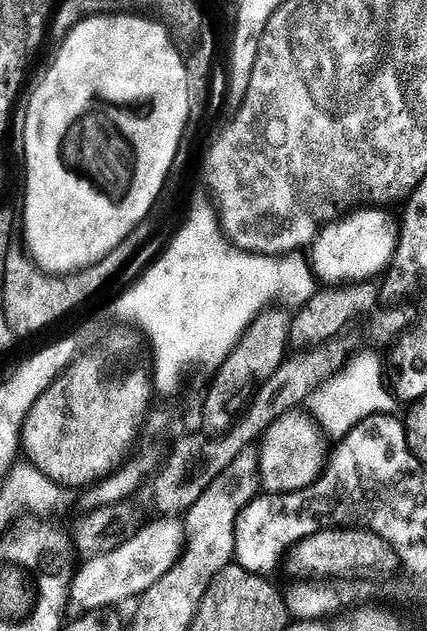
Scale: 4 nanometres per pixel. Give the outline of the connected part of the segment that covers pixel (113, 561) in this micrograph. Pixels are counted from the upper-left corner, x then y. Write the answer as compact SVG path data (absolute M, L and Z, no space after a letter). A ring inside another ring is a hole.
M177 517L149 521L128 543L116 550L85 561L73 580L73 607L83 613L133 601L156 584L182 556L186 544L185 523Z

